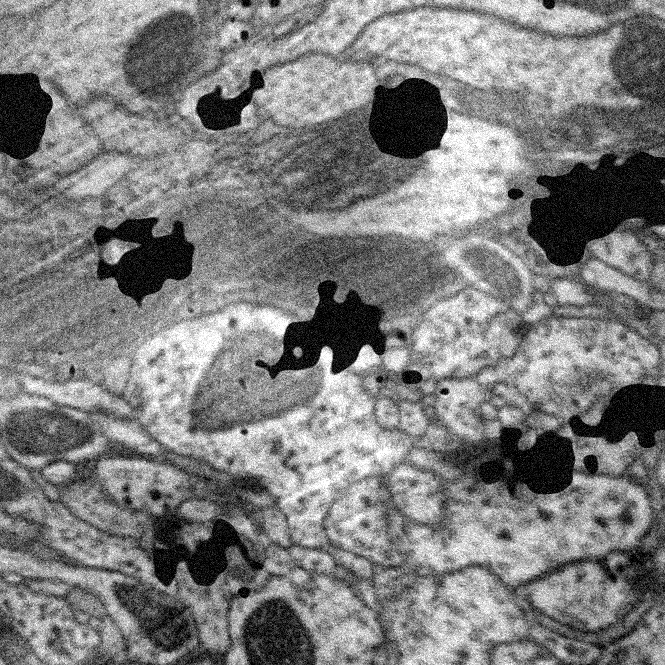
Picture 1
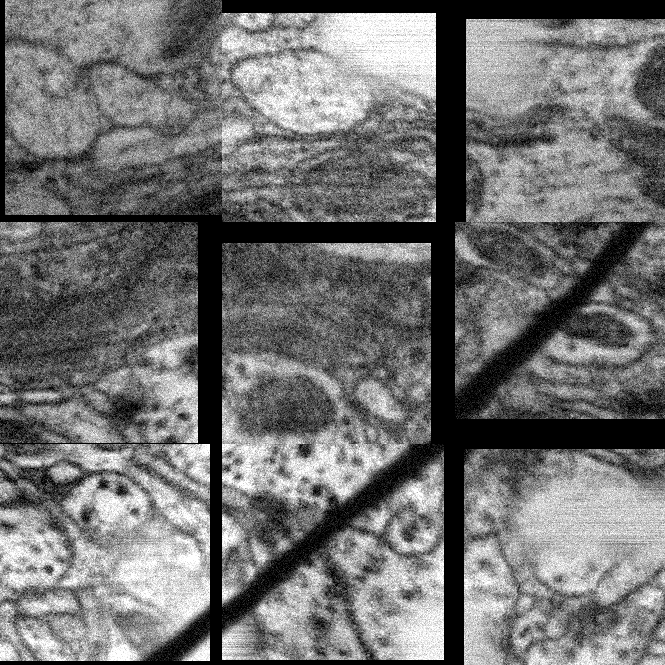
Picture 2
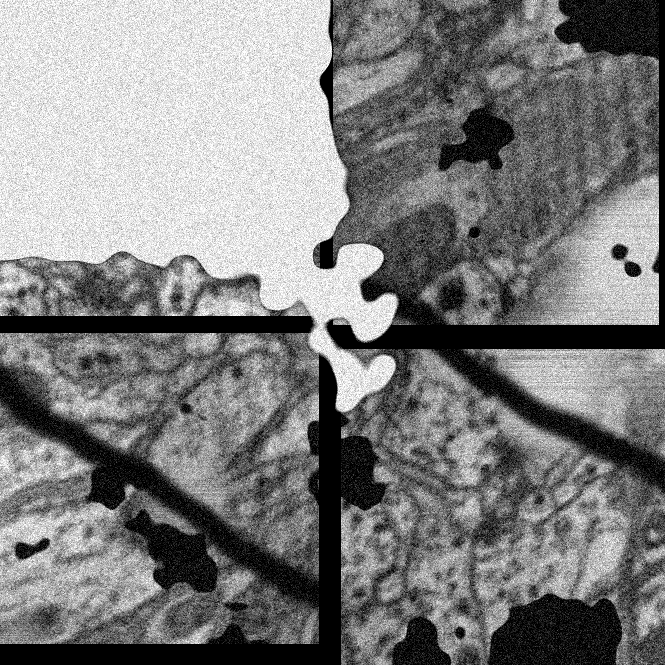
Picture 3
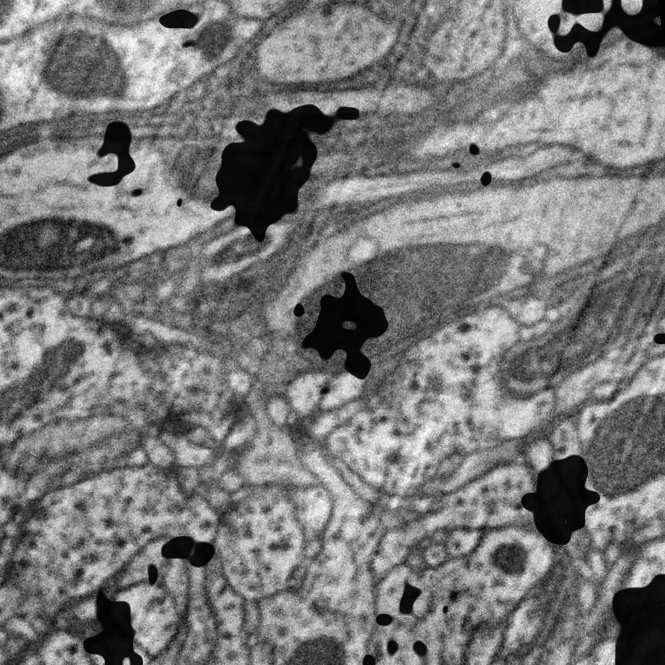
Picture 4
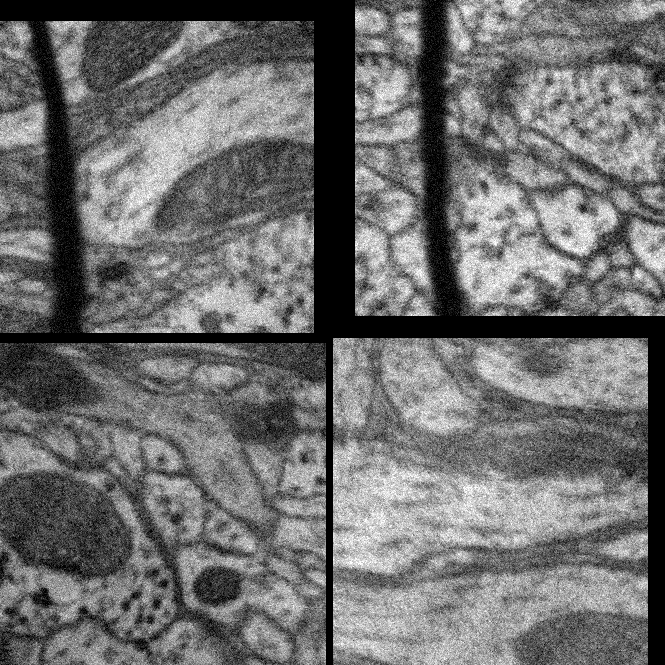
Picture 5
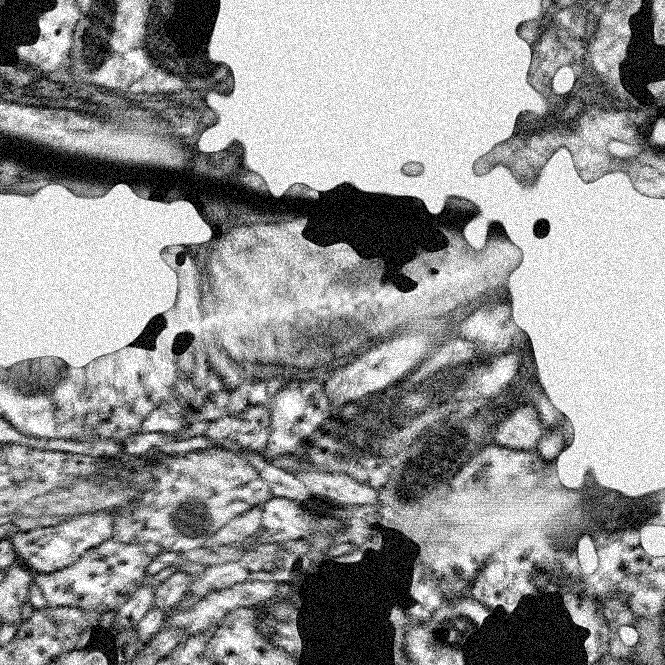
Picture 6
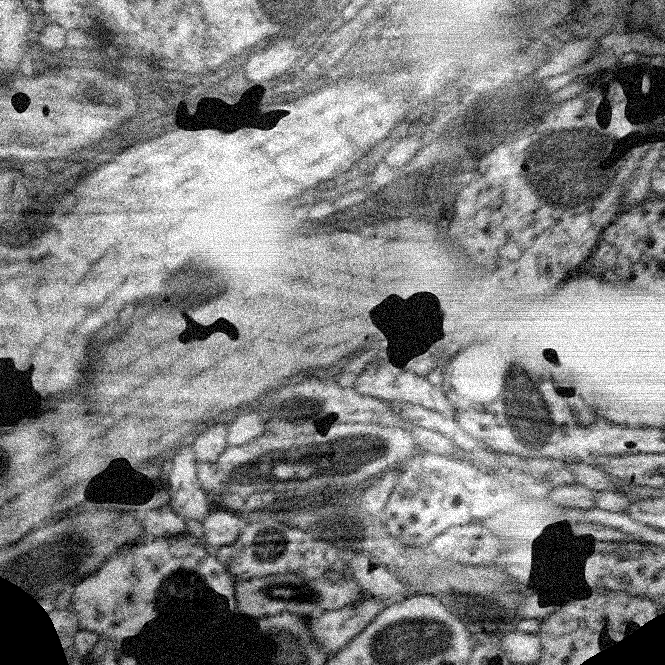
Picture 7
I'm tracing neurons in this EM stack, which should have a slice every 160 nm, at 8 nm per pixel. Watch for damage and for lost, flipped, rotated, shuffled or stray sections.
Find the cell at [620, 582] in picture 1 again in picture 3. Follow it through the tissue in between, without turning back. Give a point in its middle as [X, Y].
[245, 309]

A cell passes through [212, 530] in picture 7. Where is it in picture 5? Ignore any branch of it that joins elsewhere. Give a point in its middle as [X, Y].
[162, 456]

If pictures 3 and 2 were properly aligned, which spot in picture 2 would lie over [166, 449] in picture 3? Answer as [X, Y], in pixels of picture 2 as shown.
[342, 80]

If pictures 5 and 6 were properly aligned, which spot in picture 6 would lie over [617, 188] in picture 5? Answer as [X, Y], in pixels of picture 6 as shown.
[9, 522]

